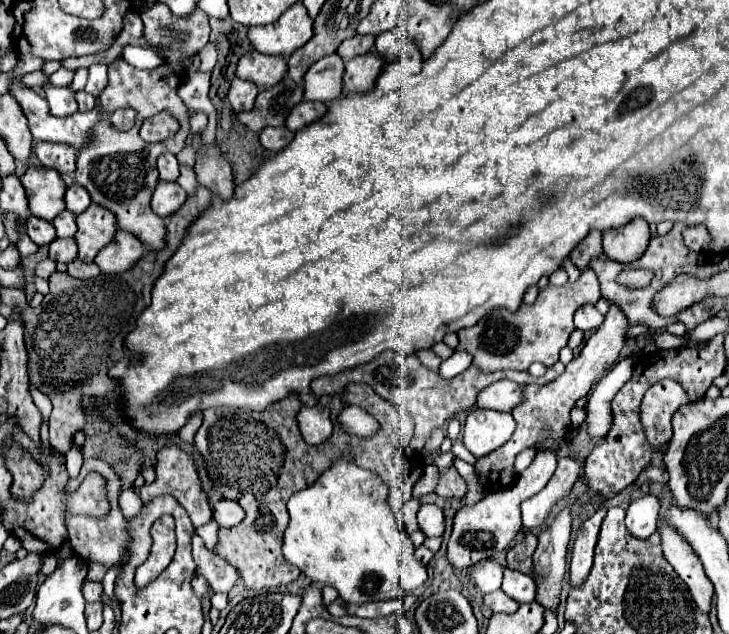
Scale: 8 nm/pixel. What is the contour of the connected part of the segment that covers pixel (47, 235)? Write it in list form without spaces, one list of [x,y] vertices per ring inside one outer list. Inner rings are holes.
[[[29,217],[29,221],[27,221],[27,235],[37,245],[49,245],[49,243],[53,243],[57,239],[53,223],[47,223],[45,219],[39,219],[39,217]]]

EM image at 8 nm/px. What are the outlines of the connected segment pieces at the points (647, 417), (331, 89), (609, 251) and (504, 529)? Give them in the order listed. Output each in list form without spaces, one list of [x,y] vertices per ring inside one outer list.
[[[663,379],[647,391],[643,399],[641,419],[647,431],[647,439],[657,453],[661,453],[663,447],[667,447],[667,443],[671,441],[671,415],[683,405],[691,405],[691,399],[683,391],[683,387],[671,379]]]
[[[327,55],[313,63],[305,75],[305,99],[331,103],[343,91],[345,63],[339,55]]]
[[[631,219],[625,227],[603,233],[603,253],[619,263],[631,263],[643,255],[649,243],[649,225],[645,219]]]
[[[537,451],[537,457],[533,459],[533,463],[523,471],[523,479],[517,479],[515,485],[501,489],[497,493],[495,491],[487,493],[479,503],[471,507],[465,505],[463,509],[459,509],[455,515],[455,527],[453,527],[449,549],[447,549],[447,557],[451,565],[465,569],[473,563],[479,563],[481,559],[493,557],[503,549],[507,549],[509,543],[521,533],[521,511],[519,511],[521,501],[525,501],[527,497],[543,489],[551,479],[555,467],[557,467],[557,457],[553,451]]]

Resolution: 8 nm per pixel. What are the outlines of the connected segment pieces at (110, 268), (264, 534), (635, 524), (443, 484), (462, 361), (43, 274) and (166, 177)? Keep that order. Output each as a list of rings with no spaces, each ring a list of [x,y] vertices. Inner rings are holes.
[[[119,229],[119,235],[111,245],[107,245],[99,255],[95,257],[95,263],[99,265],[101,273],[111,275],[111,273],[125,273],[129,271],[139,259],[143,257],[143,245],[141,241]]]
[[[365,383],[347,385],[347,391],[337,397],[337,413],[347,405],[359,405],[371,413],[381,423],[381,431],[369,439],[359,439],[347,435],[339,423],[335,423],[335,433],[327,441],[321,445],[307,445],[297,427],[297,411],[303,407],[297,395],[289,395],[259,413],[231,407],[203,411],[203,425],[195,435],[195,445],[207,463],[215,491],[221,497],[241,503],[247,513],[245,521],[237,527],[219,529],[213,553],[237,569],[247,589],[273,589],[299,577],[301,571],[287,563],[281,553],[283,531],[289,523],[285,505],[295,491],[313,485],[319,475],[345,453],[363,453],[363,469],[377,473],[387,483],[387,503],[393,511],[399,511],[399,507],[411,499],[411,487],[421,475],[411,477],[409,461],[403,451],[405,443],[401,447],[401,413],[397,407],[379,399],[379,395]]]
[[[645,495],[641,499],[631,501],[627,509],[627,529],[637,539],[647,539],[657,529],[657,515],[659,513],[659,499],[653,495]]]
[[[453,465],[439,467],[439,483],[435,485],[433,493],[445,499],[463,499],[467,495],[467,483]]]
[[[455,351],[447,361],[441,363],[441,367],[439,367],[439,375],[441,375],[443,379],[451,379],[451,377],[463,373],[469,365],[471,365],[471,355],[467,355],[465,351],[461,351],[461,353]]]
[[[45,259],[37,265],[37,277],[49,281],[49,277],[55,273],[55,261],[53,259]]]
[[[171,153],[161,155],[157,159],[157,169],[159,169],[161,181],[177,181],[177,177],[179,177],[179,163],[177,163],[177,157]]]

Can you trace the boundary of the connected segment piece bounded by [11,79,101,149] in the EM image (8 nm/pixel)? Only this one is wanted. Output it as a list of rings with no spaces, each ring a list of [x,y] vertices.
[[[13,79],[11,95],[13,95],[13,97],[19,101],[19,105],[23,107],[23,111],[25,111],[25,115],[27,115],[27,119],[29,119],[29,129],[31,129],[35,141],[67,143],[67,145],[71,145],[71,147],[75,147],[75,149],[81,149],[81,147],[85,147],[85,141],[87,141],[89,135],[91,135],[91,129],[93,129],[93,127],[99,123],[99,119],[101,119],[99,102],[93,111],[87,111],[87,113],[79,113],[79,111],[77,111],[77,113],[69,115],[69,117],[55,117],[55,115],[49,111],[45,97],[41,97],[39,93],[35,93],[35,91],[27,89],[25,85],[21,85],[19,79]]]

